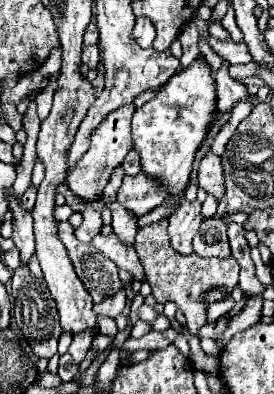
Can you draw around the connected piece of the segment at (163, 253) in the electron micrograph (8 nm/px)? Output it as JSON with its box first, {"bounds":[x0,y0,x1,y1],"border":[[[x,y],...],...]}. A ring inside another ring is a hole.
{"bounds":[135,220,239,337],"border":[[[159,220],[155,224],[143,226],[137,232],[135,238],[135,250],[139,254],[139,260],[145,268],[147,280],[153,288],[153,296],[157,302],[167,302],[173,300],[179,310],[183,312],[183,316],[187,318],[187,328],[195,337],[198,337],[197,330],[207,324],[207,316],[205,316],[205,292],[213,290],[213,288],[223,288],[227,292],[227,296],[231,296],[231,290],[237,286],[239,280],[239,264],[233,256],[229,258],[201,258],[197,254],[179,254],[171,248],[169,244],[169,234],[167,234],[167,220]]]}

